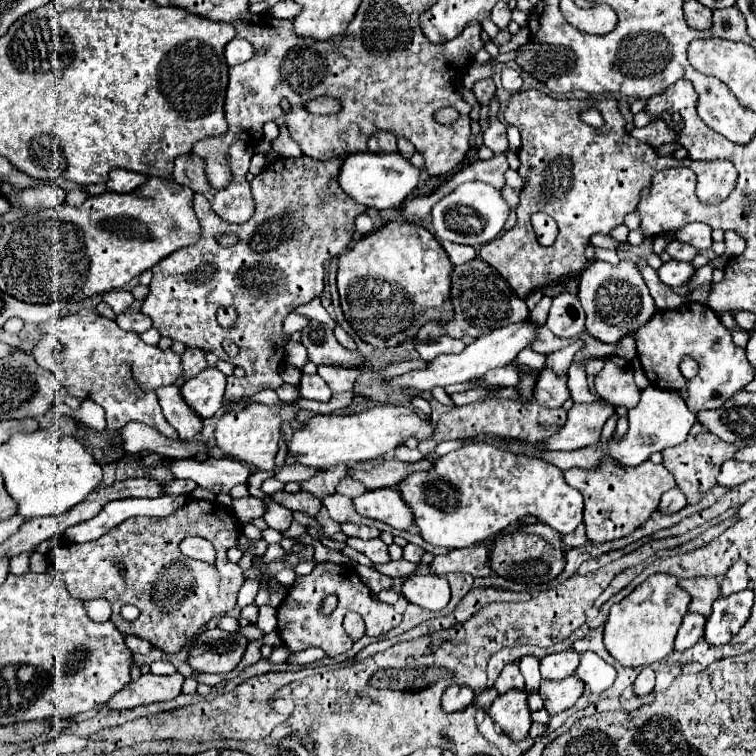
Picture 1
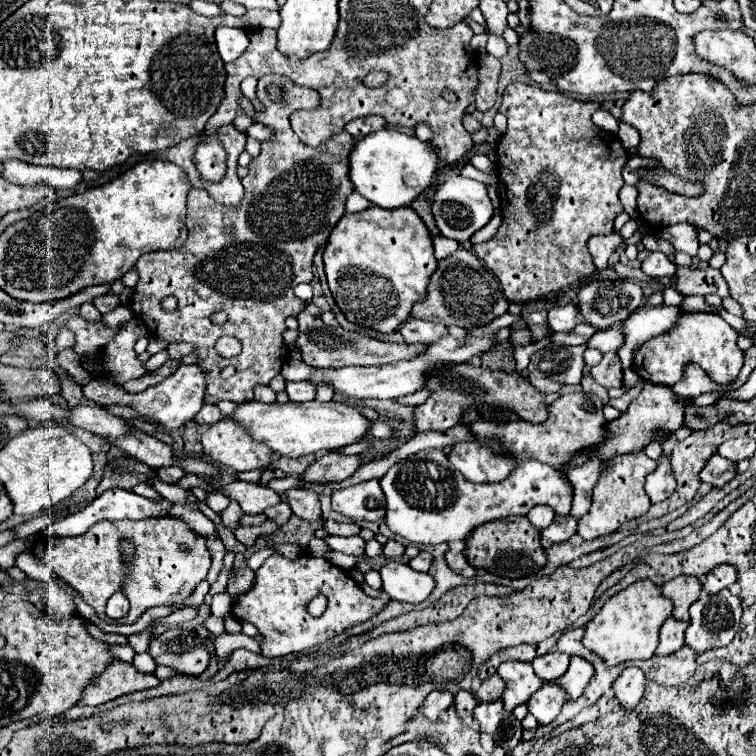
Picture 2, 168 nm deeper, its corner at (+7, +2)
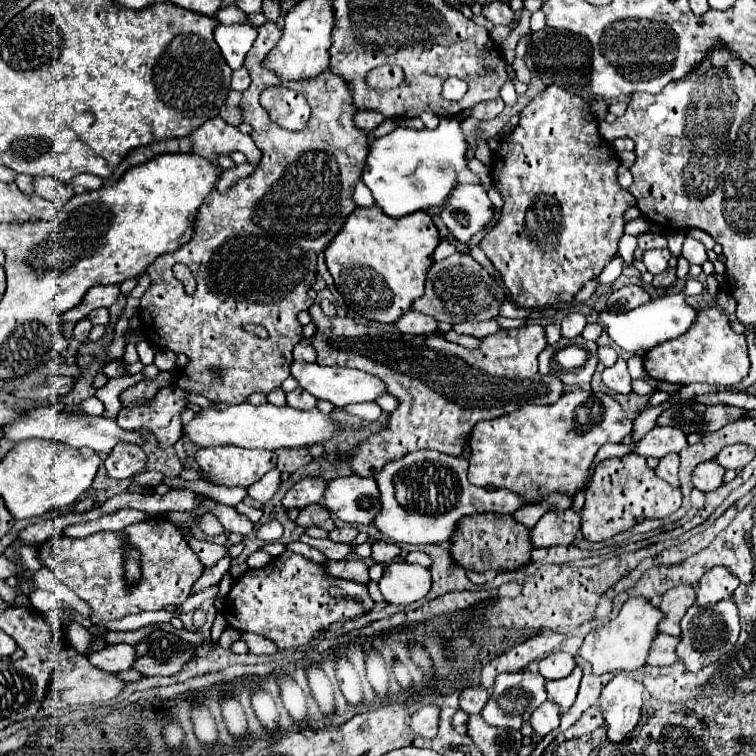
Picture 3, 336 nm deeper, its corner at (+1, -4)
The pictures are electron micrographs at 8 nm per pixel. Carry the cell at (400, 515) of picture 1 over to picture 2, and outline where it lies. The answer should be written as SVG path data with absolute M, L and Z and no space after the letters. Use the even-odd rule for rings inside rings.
M376 479L332 491L332 509L352 521L378 521L384 517L384 493Z

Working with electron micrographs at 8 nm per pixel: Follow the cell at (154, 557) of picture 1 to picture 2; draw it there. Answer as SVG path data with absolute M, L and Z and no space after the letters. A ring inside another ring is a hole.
M152 517L152 519L142 519L142 521L130 521L130 519L102 521L102 523L92 525L92 529L88 529L84 535L78 535L78 537L52 537L50 535L44 539L44 545L42 545L42 535L40 535L32 549L62 581L66 581L72 589L76 589L80 593L80 597L90 607L94 607L98 617L104 621L108 621L108 615L104 613L108 597L114 591L122 589L126 593L126 597L130 599L130 611L128 611L128 615L124 615L116 623L124 623L124 625L136 623L138 617L150 607L176 605L176 603L184 601L196 589L196 585L202 579L206 579L206 573L208 573L210 563L212 563L210 553L206 549L206 539L196 535L182 519L176 519L176 517ZM122 539L132 541L136 545L136 553L128 563L124 561L122 551L120 551Z

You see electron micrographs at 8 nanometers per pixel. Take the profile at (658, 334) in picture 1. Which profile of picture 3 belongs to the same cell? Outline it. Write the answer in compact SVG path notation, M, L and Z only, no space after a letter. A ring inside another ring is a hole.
M710 307L698 311L698 319L684 335L650 349L644 357L644 369L656 381L668 381L678 385L710 383L732 387L748 375L748 345L744 335L732 331L726 313L718 311L716 307Z

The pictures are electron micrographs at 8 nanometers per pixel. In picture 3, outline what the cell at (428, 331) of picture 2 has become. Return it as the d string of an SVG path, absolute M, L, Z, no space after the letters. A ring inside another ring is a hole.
M414 309L406 311L406 315L402 315L402 319L398 319L396 327L402 333L408 335L430 335L430 333L438 333L438 321L430 319L428 315L422 315Z

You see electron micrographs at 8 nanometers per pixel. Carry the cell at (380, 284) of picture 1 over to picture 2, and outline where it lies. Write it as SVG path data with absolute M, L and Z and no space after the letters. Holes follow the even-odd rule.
M368 207L360 213L346 213L342 221L332 229L330 239L324 247L324 269L336 305L342 309L348 321L382 333L396 331L410 317L412 305L424 299L426 285L432 271L436 271L436 263L438 261L432 255L432 237L412 207L390 211Z

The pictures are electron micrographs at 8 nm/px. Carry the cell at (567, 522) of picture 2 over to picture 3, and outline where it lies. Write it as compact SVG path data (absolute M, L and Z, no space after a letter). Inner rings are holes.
M572 509L546 513L530 531L534 547L570 545L580 531L580 515Z

